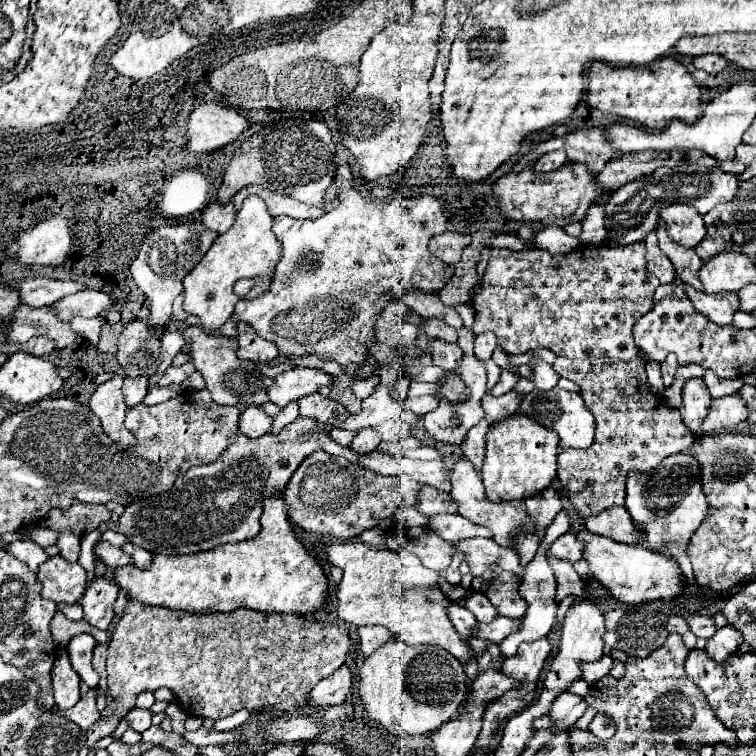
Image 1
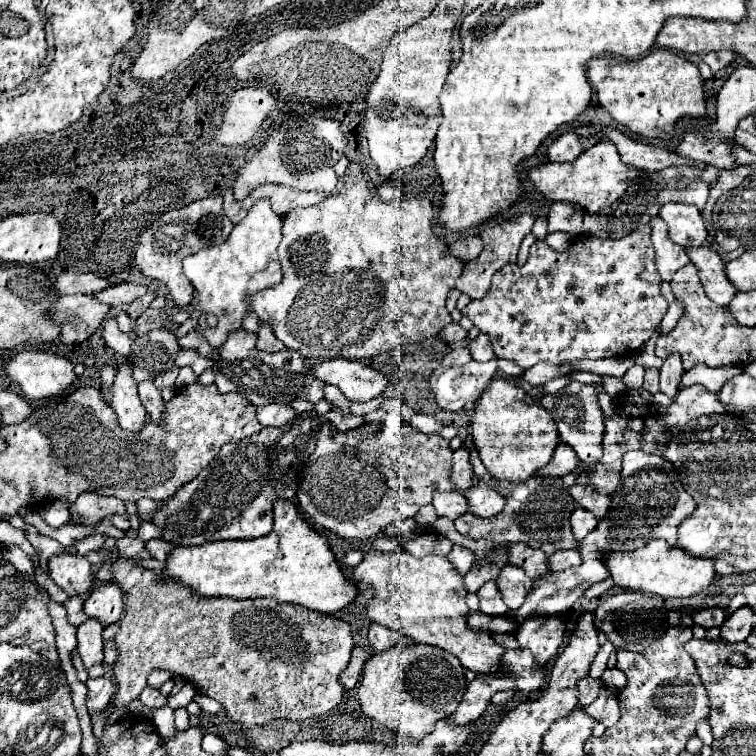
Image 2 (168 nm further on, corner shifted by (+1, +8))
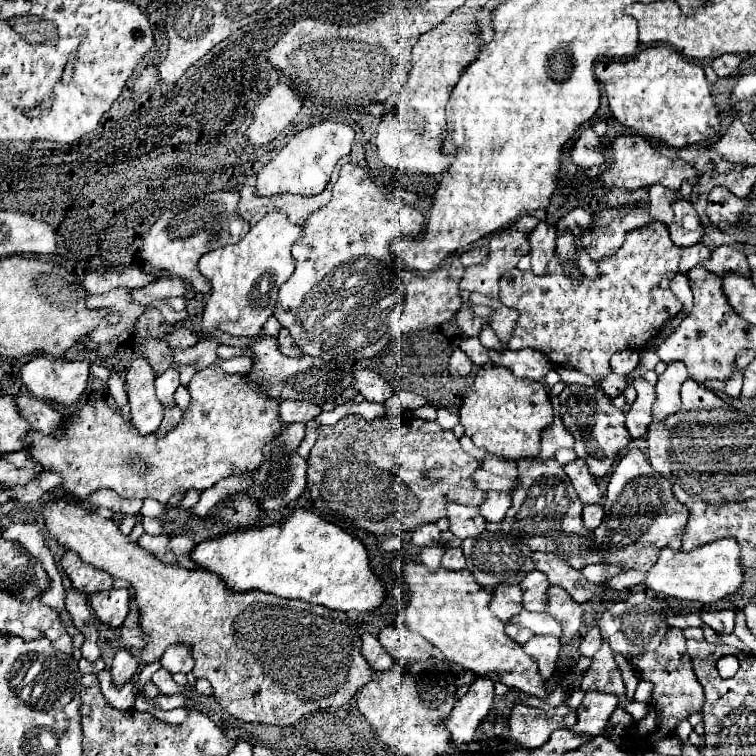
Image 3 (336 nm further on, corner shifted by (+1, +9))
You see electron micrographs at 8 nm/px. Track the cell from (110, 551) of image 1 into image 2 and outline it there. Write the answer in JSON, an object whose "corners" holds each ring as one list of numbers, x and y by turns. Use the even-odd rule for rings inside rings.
{"corners":[[121,537,121,539,117,539,115,547,119,549,119,553,121,553,121,555,133,557,133,559,147,559,147,557,151,557,151,555,149,555,149,551,145,551,145,547,143,547,143,541,141,541,141,539]]}

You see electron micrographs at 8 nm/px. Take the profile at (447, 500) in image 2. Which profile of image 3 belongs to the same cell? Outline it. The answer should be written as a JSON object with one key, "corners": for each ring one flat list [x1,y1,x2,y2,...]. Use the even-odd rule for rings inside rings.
{"corners":[[449,502,447,516,449,516,449,522,451,522,449,530,461,540,477,538,487,526,485,518,481,516,479,508,475,508,475,506,461,506,461,504]]}

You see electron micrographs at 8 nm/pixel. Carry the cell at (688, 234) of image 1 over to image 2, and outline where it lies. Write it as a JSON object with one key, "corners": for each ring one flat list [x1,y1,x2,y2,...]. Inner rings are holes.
{"corners":[[667,203,659,209,659,217,669,227,669,239,681,247,701,247,709,235,705,217,695,205]]}

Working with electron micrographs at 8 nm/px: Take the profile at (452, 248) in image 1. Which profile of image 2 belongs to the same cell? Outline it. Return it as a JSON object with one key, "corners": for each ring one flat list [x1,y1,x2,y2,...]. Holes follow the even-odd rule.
{"corners":[[467,235,467,237,453,241,449,245,449,253,459,257,461,261,469,261,469,259,475,259,481,253,481,247,483,247,483,241,481,241,479,235]]}

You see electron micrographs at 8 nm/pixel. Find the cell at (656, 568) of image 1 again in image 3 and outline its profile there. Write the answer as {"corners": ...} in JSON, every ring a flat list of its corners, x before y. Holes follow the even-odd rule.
{"corners":[[719,538,691,552,679,552,665,548,657,564,647,572,645,588,657,594,665,594,679,600,691,600,701,604,713,604,729,594,735,594,743,584,743,568,741,568,741,550,735,538]]}

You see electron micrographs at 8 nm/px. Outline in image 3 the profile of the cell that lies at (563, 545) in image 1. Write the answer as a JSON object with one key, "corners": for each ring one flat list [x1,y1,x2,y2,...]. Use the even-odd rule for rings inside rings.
{"corners":[[585,504,583,506,583,522,589,530,595,530,601,524,603,516,605,516,605,512,603,512,601,504]]}

